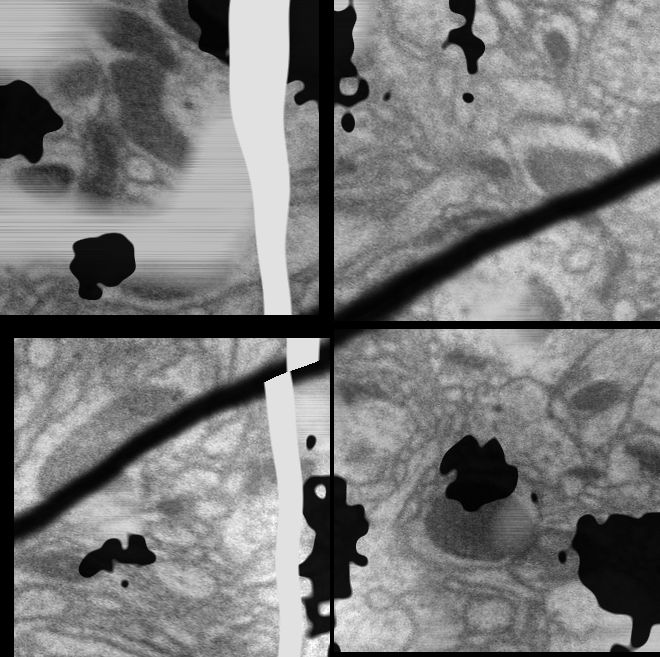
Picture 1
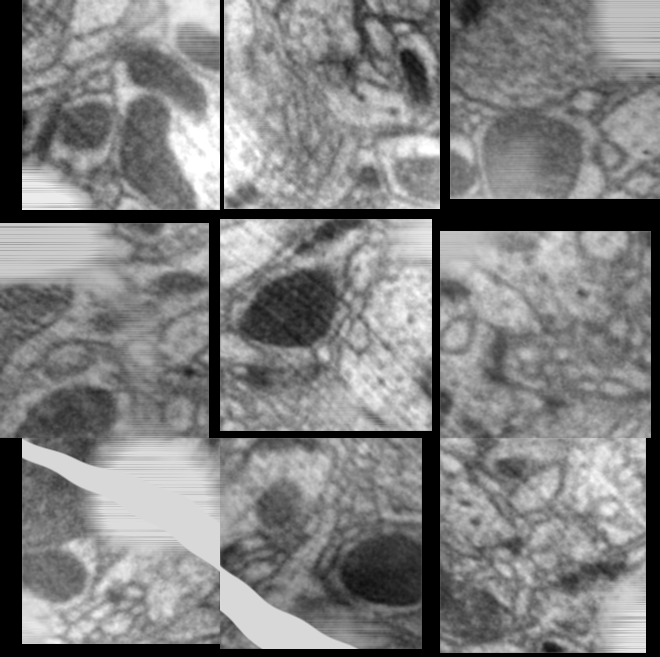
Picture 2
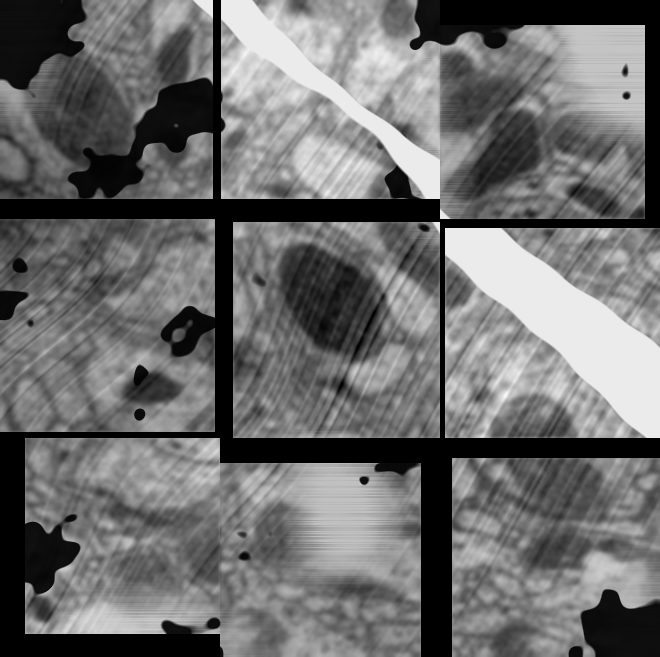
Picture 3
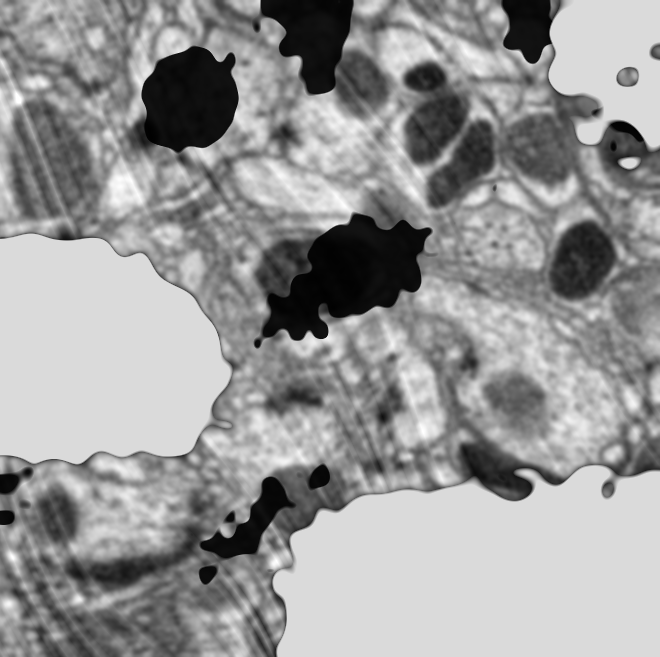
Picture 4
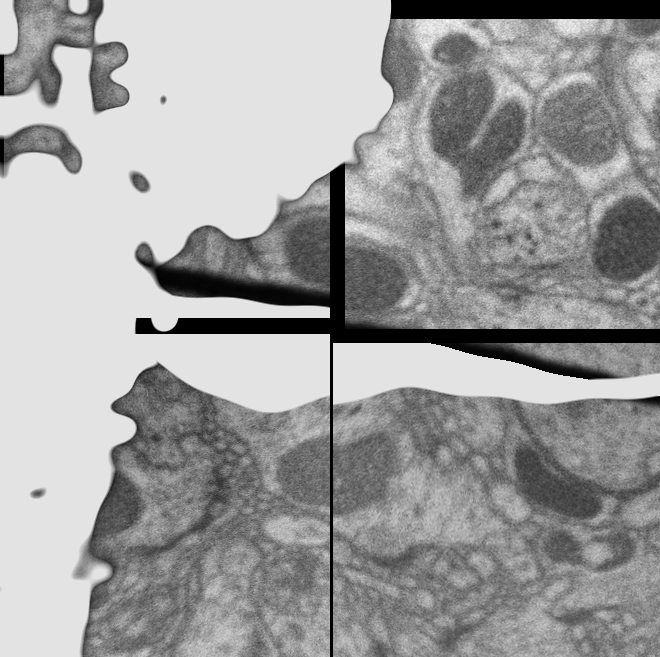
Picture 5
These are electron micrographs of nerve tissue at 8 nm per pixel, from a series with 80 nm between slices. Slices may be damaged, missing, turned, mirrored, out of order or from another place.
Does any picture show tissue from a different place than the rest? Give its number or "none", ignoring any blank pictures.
none

